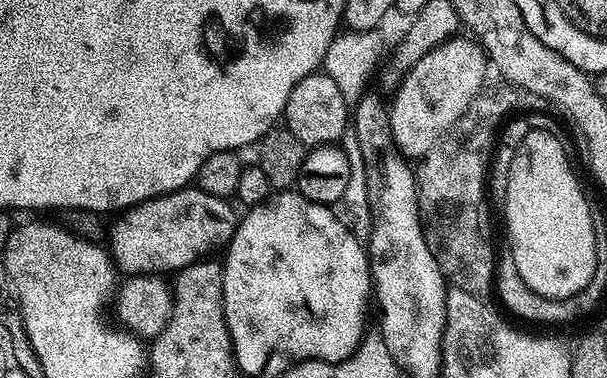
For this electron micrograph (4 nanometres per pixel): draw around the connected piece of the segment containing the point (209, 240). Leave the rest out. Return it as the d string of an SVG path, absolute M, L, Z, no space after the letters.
M199 188L163 194L119 211L106 230L106 250L121 275L168 276L207 259L211 250L227 247L236 230L238 214L227 198L210 196Z

